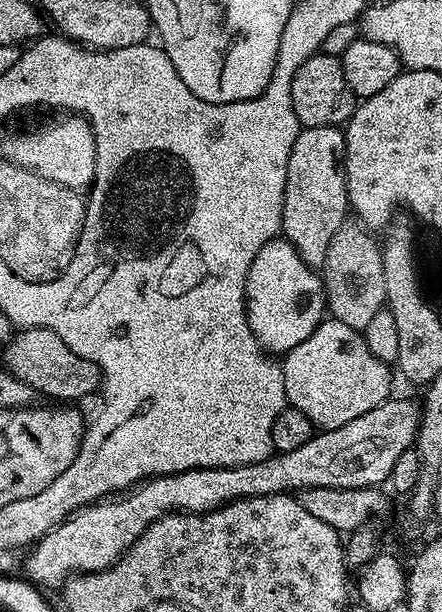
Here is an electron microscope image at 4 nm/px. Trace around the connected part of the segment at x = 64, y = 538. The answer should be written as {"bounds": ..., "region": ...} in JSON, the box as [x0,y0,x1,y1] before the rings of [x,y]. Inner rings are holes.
{"bounds":[24,398,420,589],"region":[[[391,398],[376,406],[376,410],[368,410],[368,414],[360,414],[360,418],[352,418],[352,422],[339,428],[319,431],[311,440],[304,442],[304,446],[269,456],[264,462],[235,468],[193,468],[187,472],[174,472],[170,476],[155,476],[117,498],[106,498],[101,502],[87,504],[85,508],[77,508],[65,522],[56,525],[46,537],[29,549],[30,557],[26,556],[24,560],[25,579],[43,589],[57,589],[72,574],[103,572],[134,545],[136,538],[140,538],[140,534],[144,534],[144,530],[148,530],[152,522],[167,514],[214,512],[234,500],[243,500],[249,496],[290,494],[304,488],[372,488],[385,485],[392,474],[392,466],[396,466],[396,458],[400,458],[400,454],[404,454],[404,450],[415,443],[419,417],[420,408],[417,403],[414,405],[410,400]]]}

